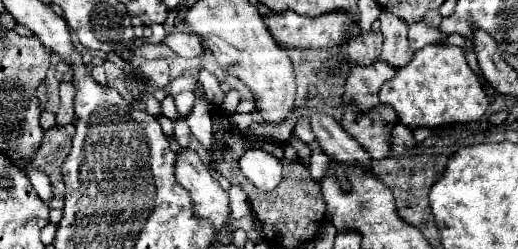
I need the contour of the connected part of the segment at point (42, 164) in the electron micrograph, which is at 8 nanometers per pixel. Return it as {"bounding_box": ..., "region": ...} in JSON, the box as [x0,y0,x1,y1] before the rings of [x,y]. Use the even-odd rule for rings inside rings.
{"bounding_box":[27,126,71,200],"region":[[[55,126],[55,128],[45,132],[41,148],[35,154],[35,160],[27,166],[27,170],[39,168],[39,170],[45,170],[49,174],[49,180],[53,184],[53,194],[59,200],[65,198],[65,184],[63,184],[63,178],[61,178],[61,164],[65,162],[69,152],[71,152],[71,132],[69,132],[69,128]]]}

